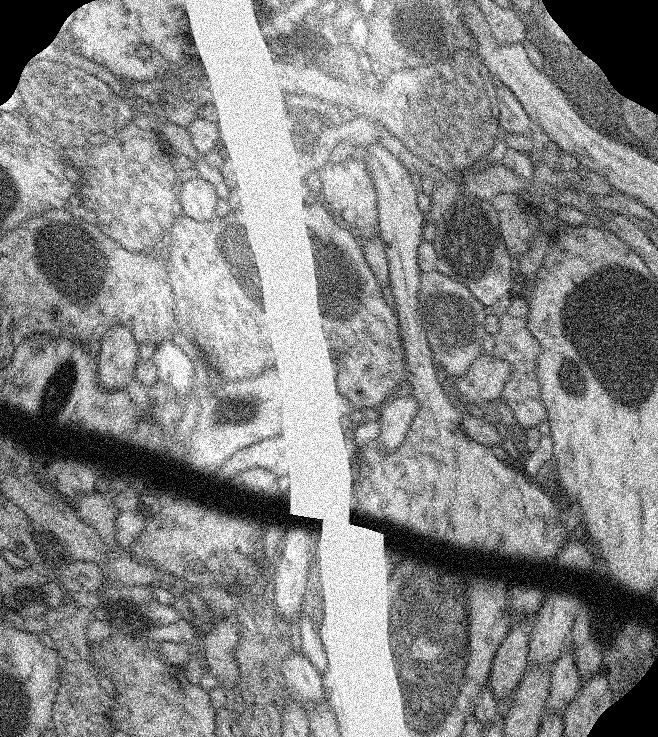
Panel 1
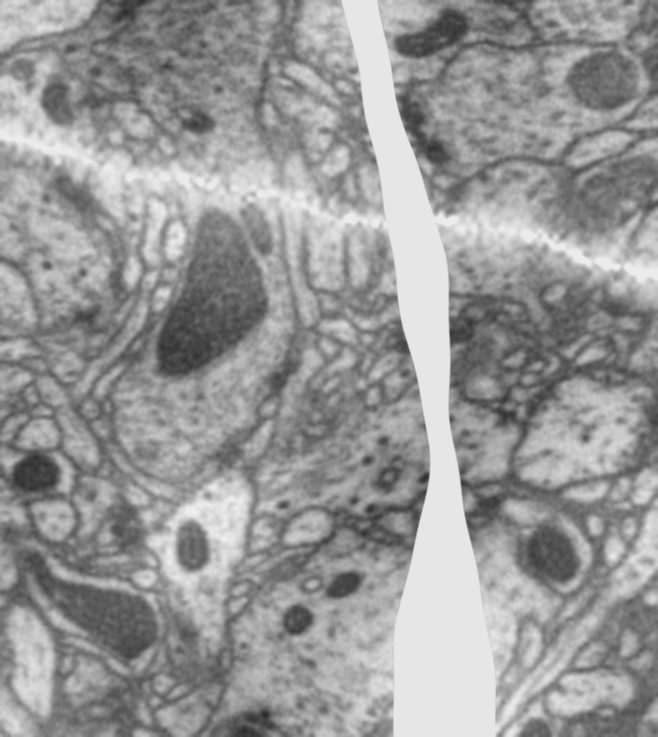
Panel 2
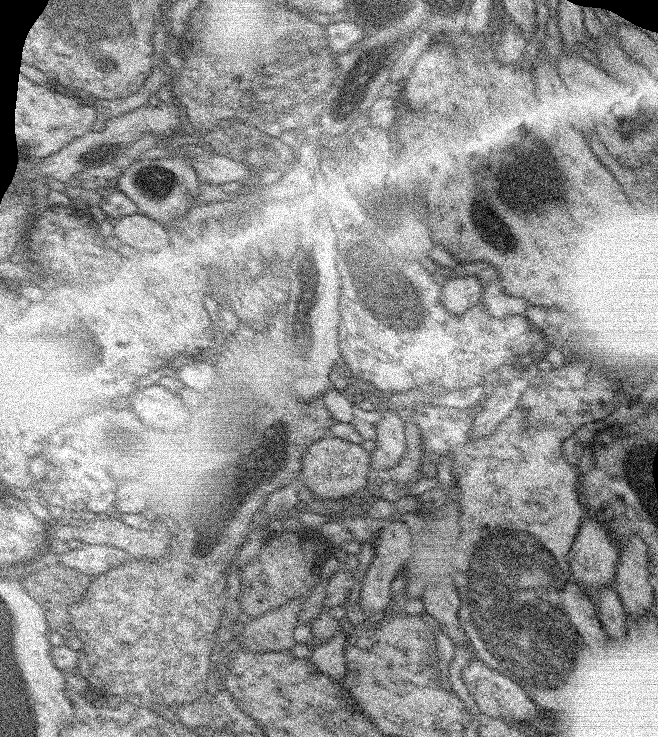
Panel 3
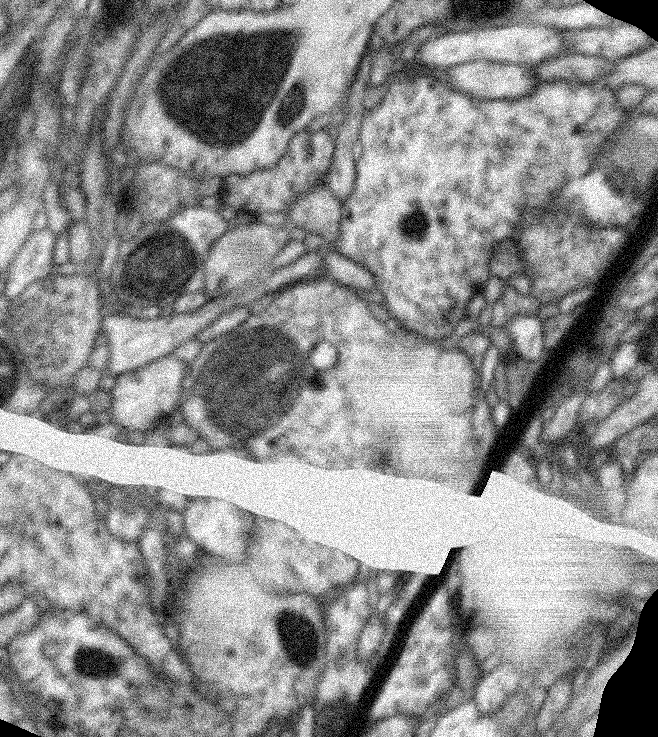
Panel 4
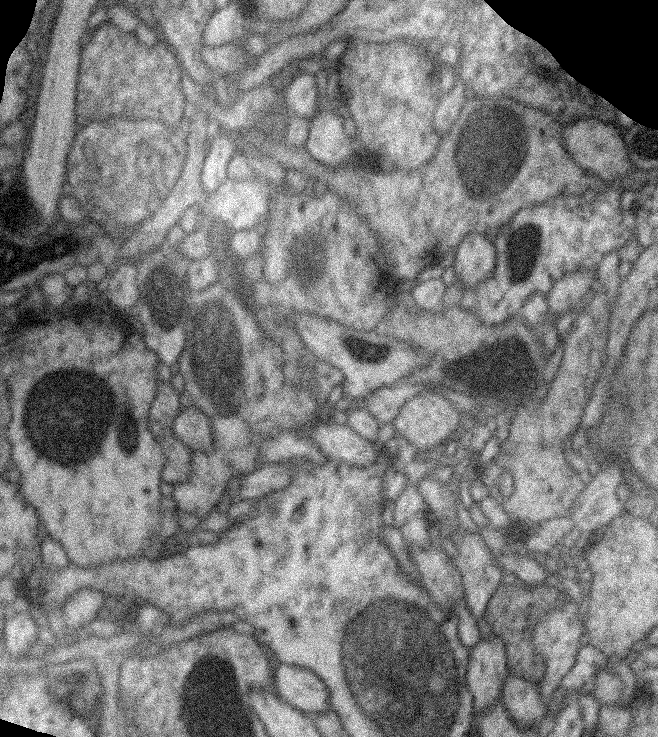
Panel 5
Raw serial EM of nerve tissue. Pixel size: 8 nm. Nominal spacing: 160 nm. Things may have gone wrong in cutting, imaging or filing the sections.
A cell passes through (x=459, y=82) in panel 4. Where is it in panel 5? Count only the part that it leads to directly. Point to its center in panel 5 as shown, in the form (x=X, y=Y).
(x=303, y=688)

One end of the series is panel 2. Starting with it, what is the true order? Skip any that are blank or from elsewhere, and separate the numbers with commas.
2, 3, 5, 1, 4

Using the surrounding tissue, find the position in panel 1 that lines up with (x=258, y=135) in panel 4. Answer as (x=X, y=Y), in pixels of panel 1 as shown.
(x=566, y=350)

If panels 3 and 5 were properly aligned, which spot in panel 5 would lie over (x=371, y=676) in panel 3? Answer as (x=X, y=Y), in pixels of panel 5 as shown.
(x=554, y=586)

